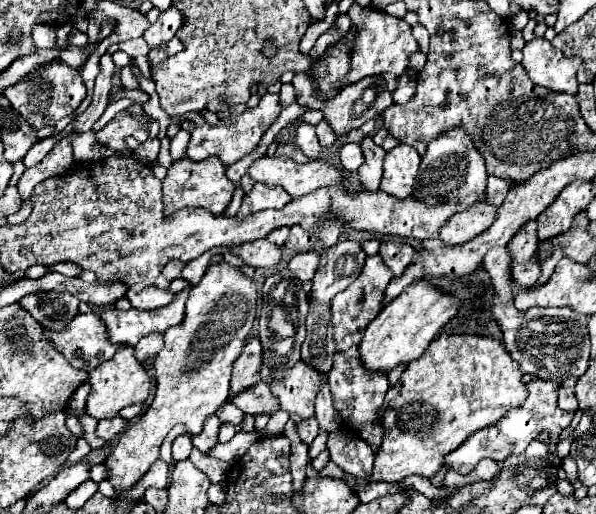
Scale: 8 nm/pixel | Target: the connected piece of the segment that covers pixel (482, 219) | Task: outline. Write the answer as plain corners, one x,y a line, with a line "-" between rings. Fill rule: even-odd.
486,202
468,206
462,212
456,212
454,218
448,218
446,226
440,228
440,240
444,244
464,244
484,232
496,216
496,208

